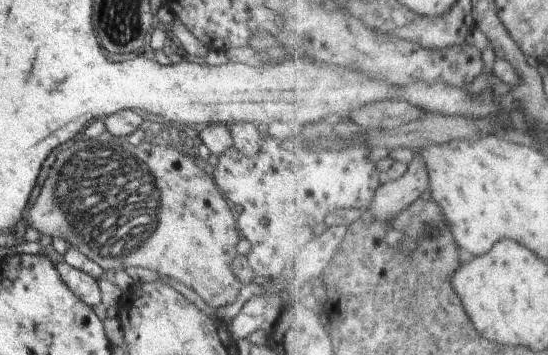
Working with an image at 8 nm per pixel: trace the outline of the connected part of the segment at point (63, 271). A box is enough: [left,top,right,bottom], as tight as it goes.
[56,261,102,307]

